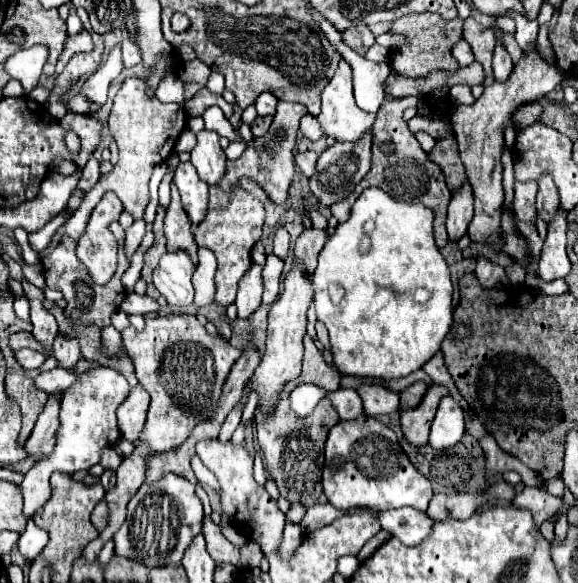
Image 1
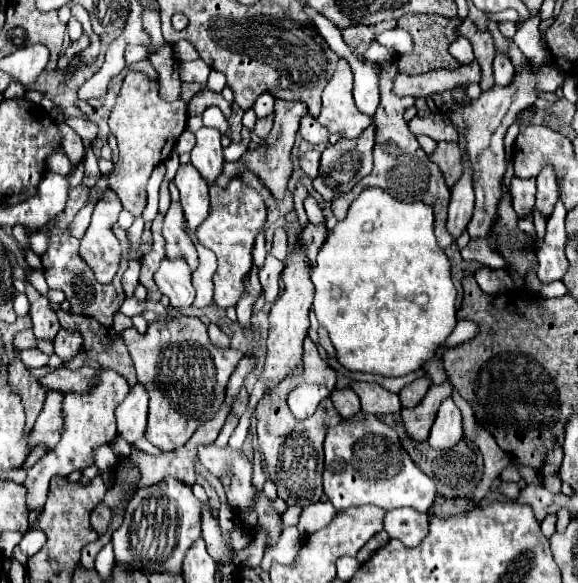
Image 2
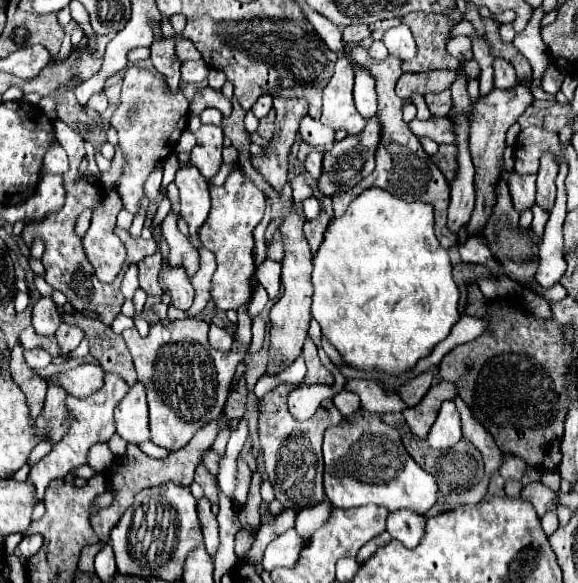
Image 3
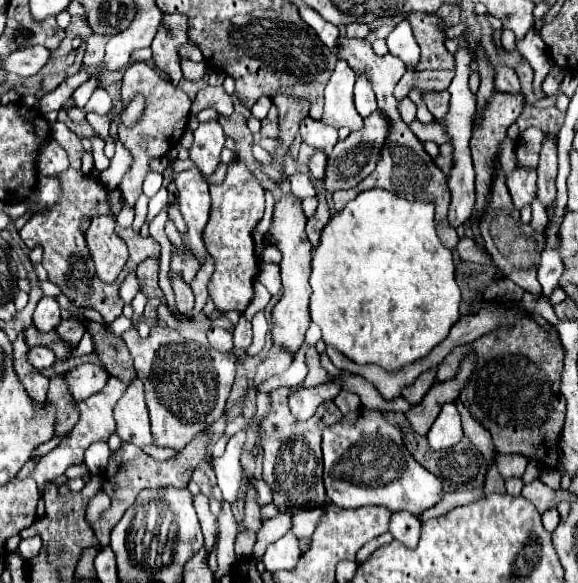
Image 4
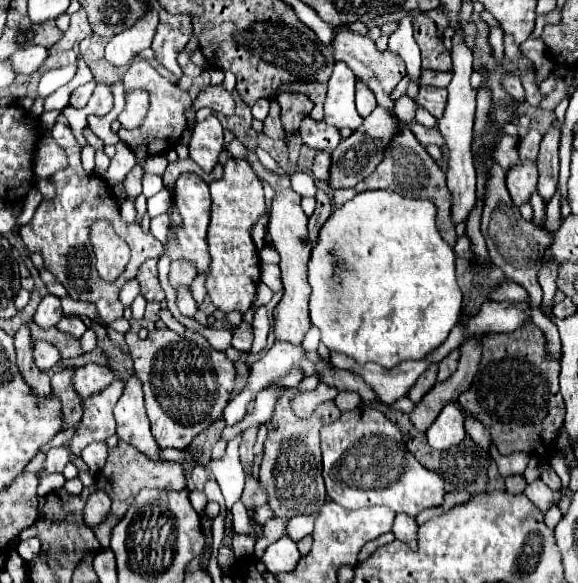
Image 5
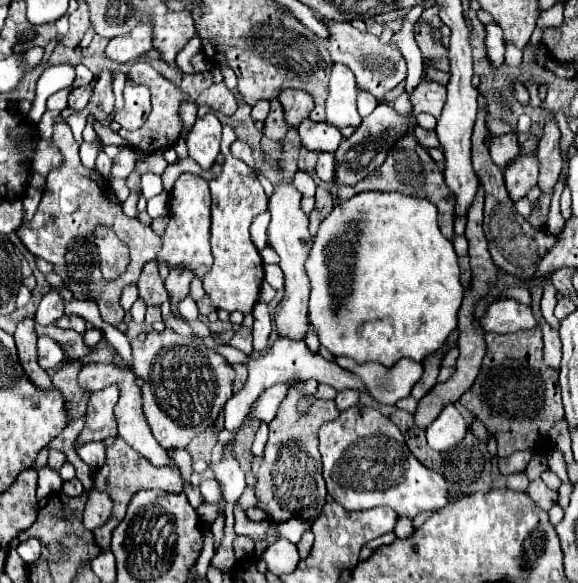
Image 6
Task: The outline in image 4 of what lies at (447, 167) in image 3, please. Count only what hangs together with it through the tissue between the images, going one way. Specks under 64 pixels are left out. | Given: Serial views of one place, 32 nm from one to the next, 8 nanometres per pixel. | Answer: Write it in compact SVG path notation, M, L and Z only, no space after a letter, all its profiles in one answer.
M442 144L440 146L440 154L434 158L434 162L436 162L436 166L446 174L446 176L450 176L450 170L452 170L452 146L450 144Z

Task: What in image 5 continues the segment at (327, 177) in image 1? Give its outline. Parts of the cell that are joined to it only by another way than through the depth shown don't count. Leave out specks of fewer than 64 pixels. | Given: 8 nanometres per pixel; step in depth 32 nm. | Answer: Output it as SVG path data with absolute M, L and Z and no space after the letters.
M380 106L368 118L364 118L364 124L356 132L352 132L350 138L342 140L330 152L328 186L332 186L332 188L354 188L360 180L364 180L368 174L372 174L374 168L384 158L384 148L388 148L388 140L392 140L392 132L396 132L396 124L398 124L398 118Z

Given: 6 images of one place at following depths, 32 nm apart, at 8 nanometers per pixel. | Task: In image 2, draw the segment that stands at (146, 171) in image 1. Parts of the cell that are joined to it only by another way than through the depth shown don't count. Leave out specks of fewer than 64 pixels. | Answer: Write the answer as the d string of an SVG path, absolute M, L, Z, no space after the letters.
M130 72L124 78L122 90L118 92L116 104L114 104L112 114L108 118L110 132L118 140L120 160L108 178L102 176L94 184L94 188L90 190L88 202L74 216L74 220L68 226L68 232L72 232L72 236L76 236L76 238L84 236L84 232L90 224L92 208L96 206L96 202L102 198L102 194L106 190L114 190L118 194L118 198L122 200L124 208L132 216L142 216L142 212L146 208L146 200L148 200L146 182L148 182L152 170L172 154L172 150L178 142L178 136L186 130L186 120L188 120L188 110L186 110L184 100L174 100L174 102L162 100L158 96L158 84L152 84L150 76L144 76L140 72Z

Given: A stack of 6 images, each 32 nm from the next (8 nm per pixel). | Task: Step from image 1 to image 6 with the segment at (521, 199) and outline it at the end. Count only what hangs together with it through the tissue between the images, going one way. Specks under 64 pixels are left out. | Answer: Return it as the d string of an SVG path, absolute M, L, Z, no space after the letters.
M520 156L516 162L508 164L508 168L504 168L504 178L506 178L506 188L510 192L510 198L514 202L526 198L530 188L534 188L538 180L536 156Z

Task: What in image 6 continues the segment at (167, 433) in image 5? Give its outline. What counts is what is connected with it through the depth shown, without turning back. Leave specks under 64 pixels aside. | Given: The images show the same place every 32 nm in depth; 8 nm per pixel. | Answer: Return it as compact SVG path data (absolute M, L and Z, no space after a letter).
M152 330L146 340L130 340L134 374L144 380L144 414L162 448L186 448L194 436L214 424L234 384L234 370L226 358L208 350L202 340L178 340L176 336L172 330Z

